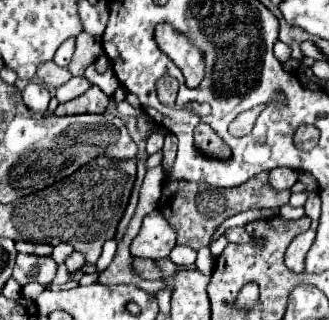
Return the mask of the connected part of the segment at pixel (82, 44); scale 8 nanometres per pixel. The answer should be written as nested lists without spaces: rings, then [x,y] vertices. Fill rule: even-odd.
[[[82,31],[76,37],[76,51],[74,51],[74,57],[72,57],[70,65],[68,65],[70,73],[72,75],[78,75],[78,77],[84,75],[86,67],[92,65],[100,55],[102,55],[102,45],[96,43],[94,37],[90,37],[88,33]]]

